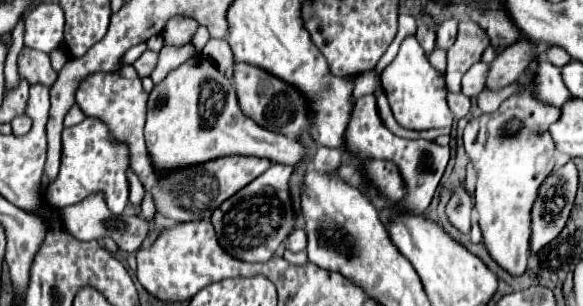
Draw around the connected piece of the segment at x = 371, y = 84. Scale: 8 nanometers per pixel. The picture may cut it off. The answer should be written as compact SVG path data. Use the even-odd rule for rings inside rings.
M375 70L365 72L365 74L355 78L355 92L353 92L355 98L365 96L365 94L375 94L377 90L381 90L381 80L379 80Z

